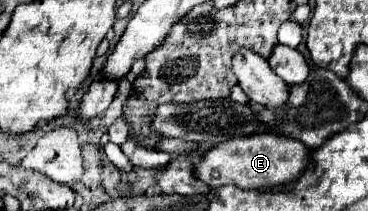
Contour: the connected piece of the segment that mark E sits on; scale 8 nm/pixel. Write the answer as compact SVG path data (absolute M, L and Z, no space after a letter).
M262 132L250 136L236 136L206 150L198 162L198 168L194 168L194 178L202 180L210 188L220 188L226 184L248 190L272 188L288 184L288 180L298 180L306 164L310 164L310 148L306 148L302 142L288 136Z

